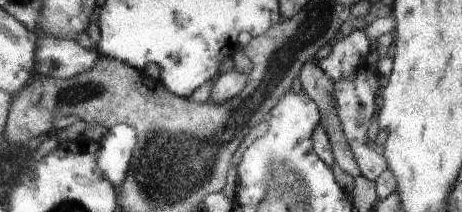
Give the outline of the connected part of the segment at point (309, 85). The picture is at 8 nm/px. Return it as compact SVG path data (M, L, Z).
M309 61L303 64L298 72L298 80L302 91L318 107L319 123L327 135L335 164L349 176L361 175L340 129L331 79L323 72L323 69L317 66L315 61Z

